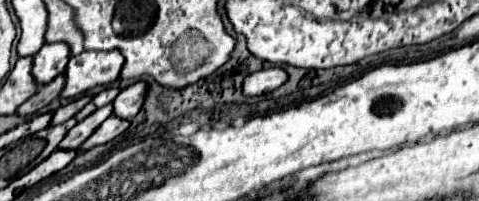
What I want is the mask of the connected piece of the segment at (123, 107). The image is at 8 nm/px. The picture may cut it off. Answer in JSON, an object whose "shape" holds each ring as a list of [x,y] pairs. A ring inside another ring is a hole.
{"shape":[[[135,82],[135,84],[123,88],[113,102],[115,116],[133,118],[141,110],[145,94],[147,94],[147,84],[145,82]]]}

